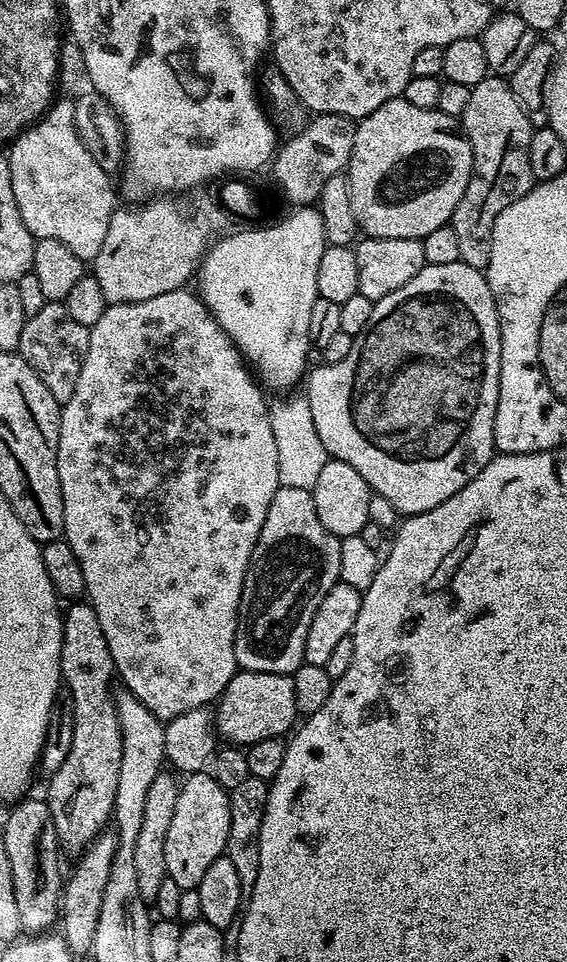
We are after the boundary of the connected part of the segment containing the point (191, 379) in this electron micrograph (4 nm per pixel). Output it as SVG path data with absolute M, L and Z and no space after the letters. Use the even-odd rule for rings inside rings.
M179 288L170 294L158 294L158 298L146 298L146 302L109 304L104 309L102 318L98 318L98 322L94 322L94 326L88 330L90 342L86 350L86 358L82 362L82 374L78 374L78 386L74 386L74 395L70 397L70 402L66 402L60 409L60 437L58 438L58 450L56 451L56 465L58 466L58 478L62 486L62 506L64 507L63 539L68 541L70 550L74 550L74 558L78 558L78 566L82 566L86 600L98 614L102 634L106 634L106 646L110 646L110 658L116 667L116 676L119 683L130 689L138 698L138 702L142 702L142 706L146 706L146 710L150 710L150 714L154 714L165 722L178 718L178 714L186 714L195 708L202 708L219 701L220 695L226 690L226 686L238 671L236 662L236 622L240 618L240 595L244 589L244 575L248 569L254 546L258 542L262 522L266 522L266 510L270 506L274 494L280 488L278 445L274 442L274 430L270 426L270 418L268 417L269 401L267 399L264 401L264 396L260 393L262 391L261 387L254 379L249 365L236 351L229 336L220 329L218 322L208 311L204 301L200 299L195 291L188 291Z

